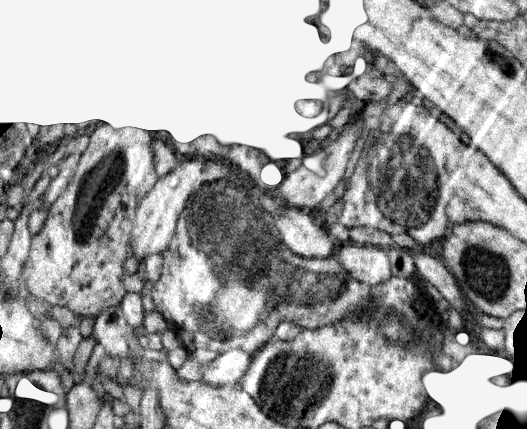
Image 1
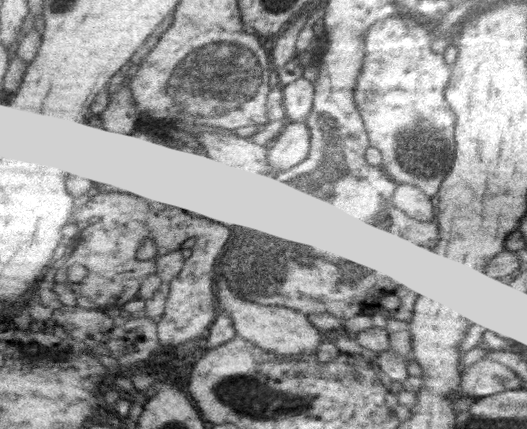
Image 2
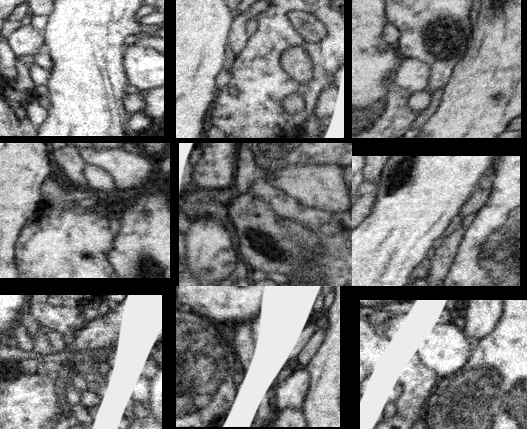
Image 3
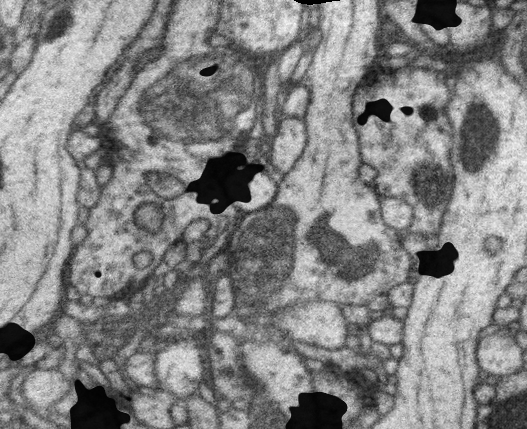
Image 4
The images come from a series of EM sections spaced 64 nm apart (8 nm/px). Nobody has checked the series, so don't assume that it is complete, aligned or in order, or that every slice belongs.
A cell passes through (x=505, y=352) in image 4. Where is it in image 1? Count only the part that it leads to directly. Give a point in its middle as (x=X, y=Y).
(x=82, y=406)

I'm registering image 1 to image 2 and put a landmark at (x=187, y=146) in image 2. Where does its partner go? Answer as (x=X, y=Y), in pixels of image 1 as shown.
(x=329, y=138)

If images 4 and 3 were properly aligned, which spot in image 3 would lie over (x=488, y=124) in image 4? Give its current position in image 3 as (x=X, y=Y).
(x=156, y=273)

